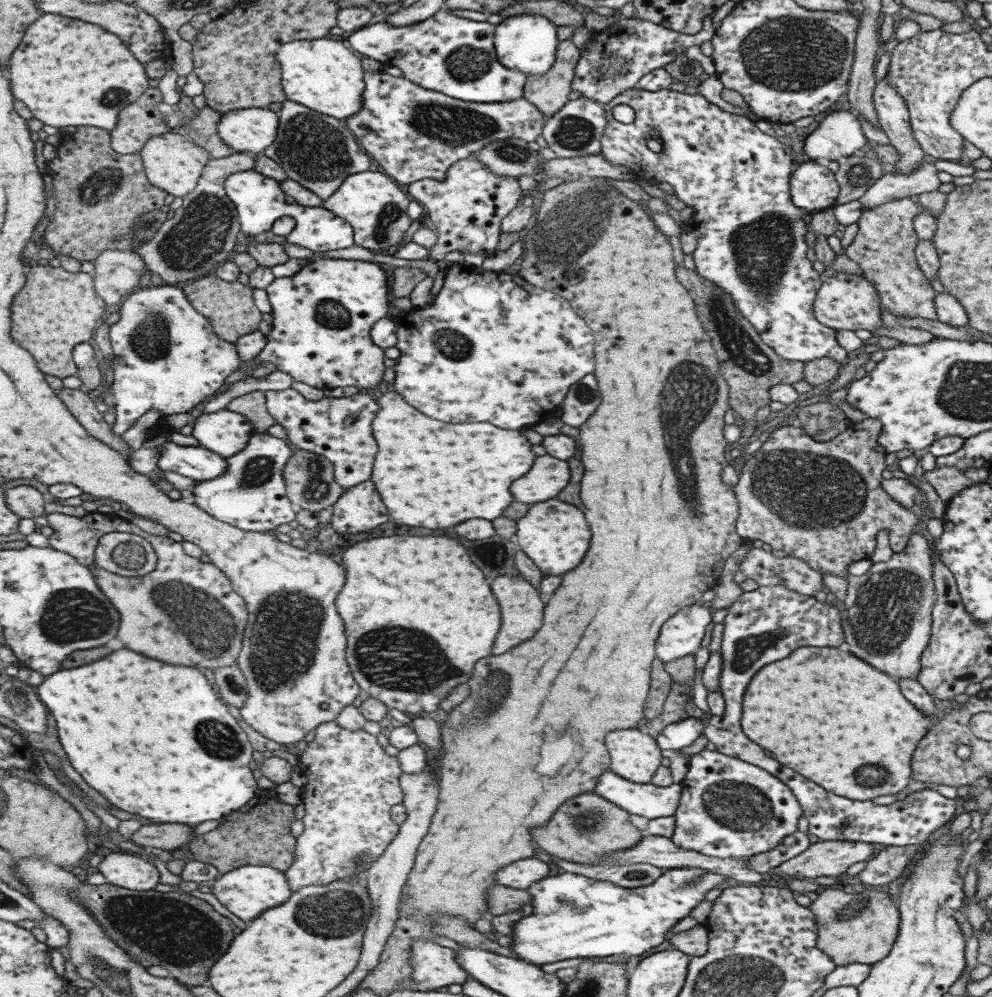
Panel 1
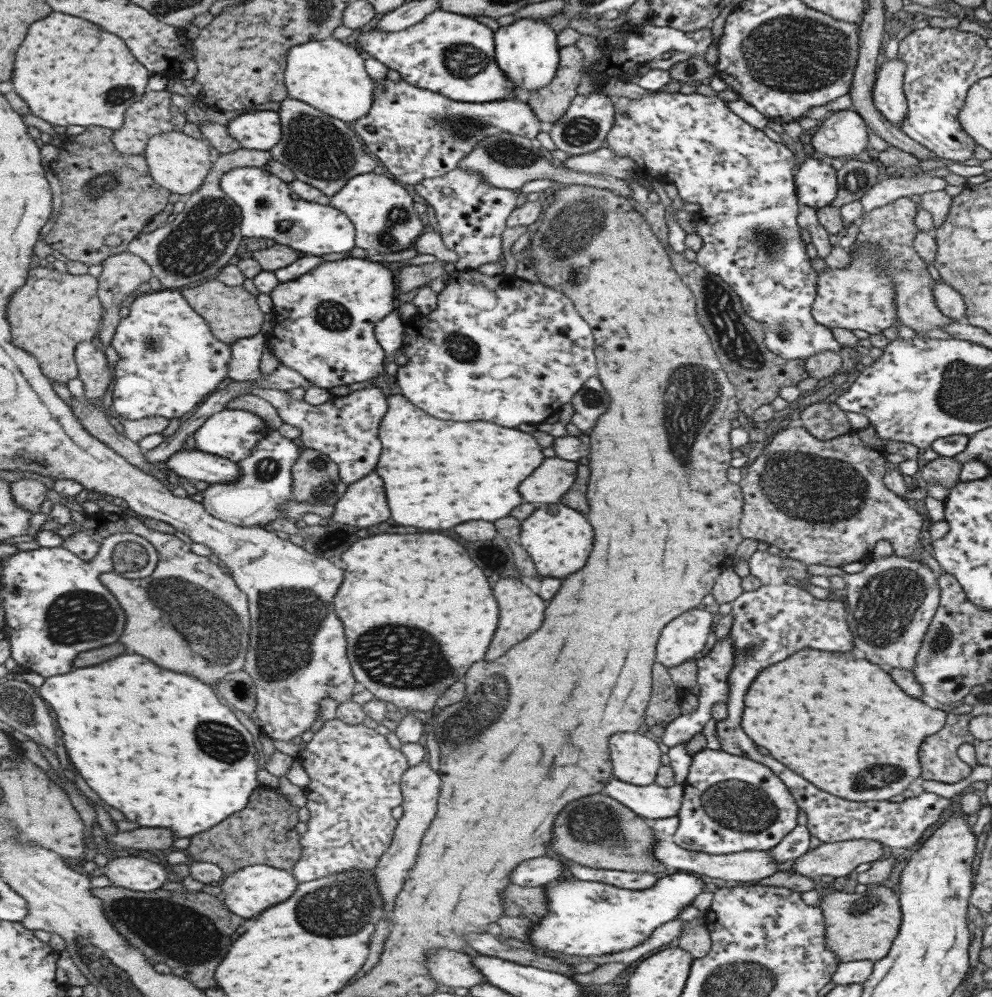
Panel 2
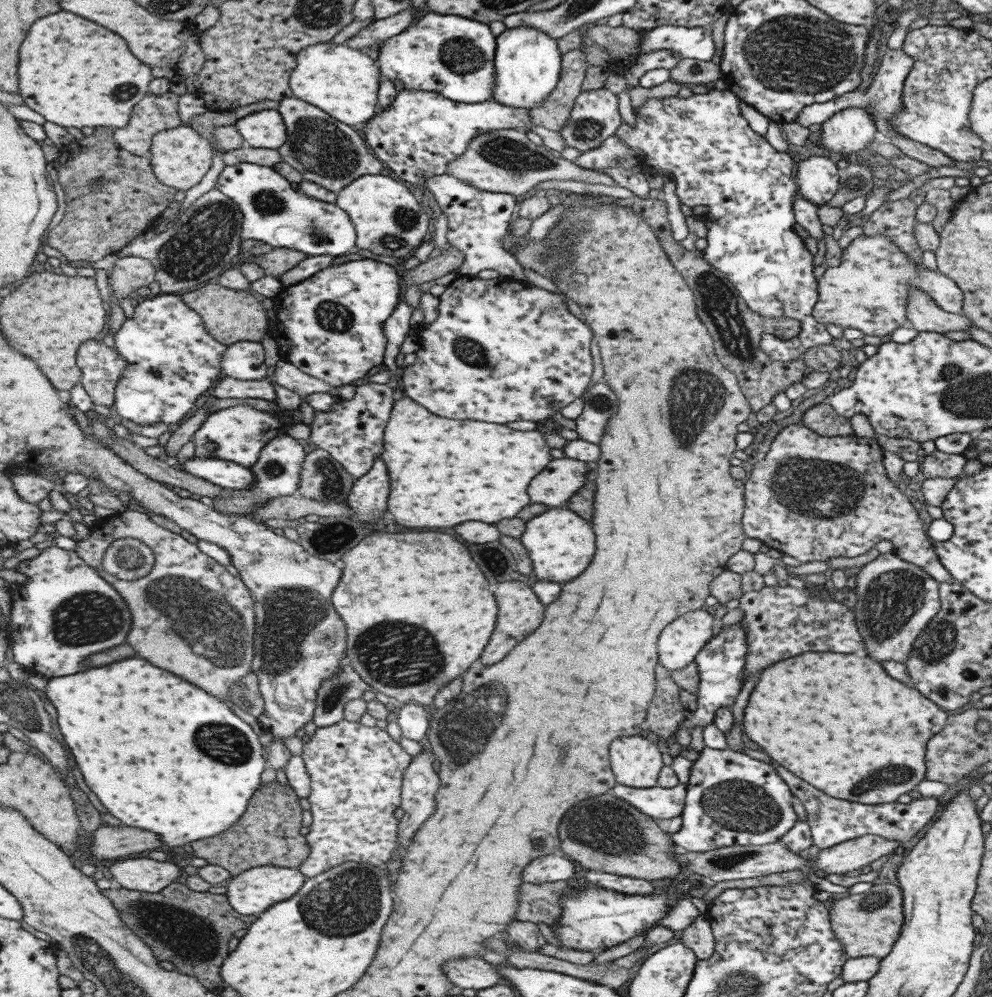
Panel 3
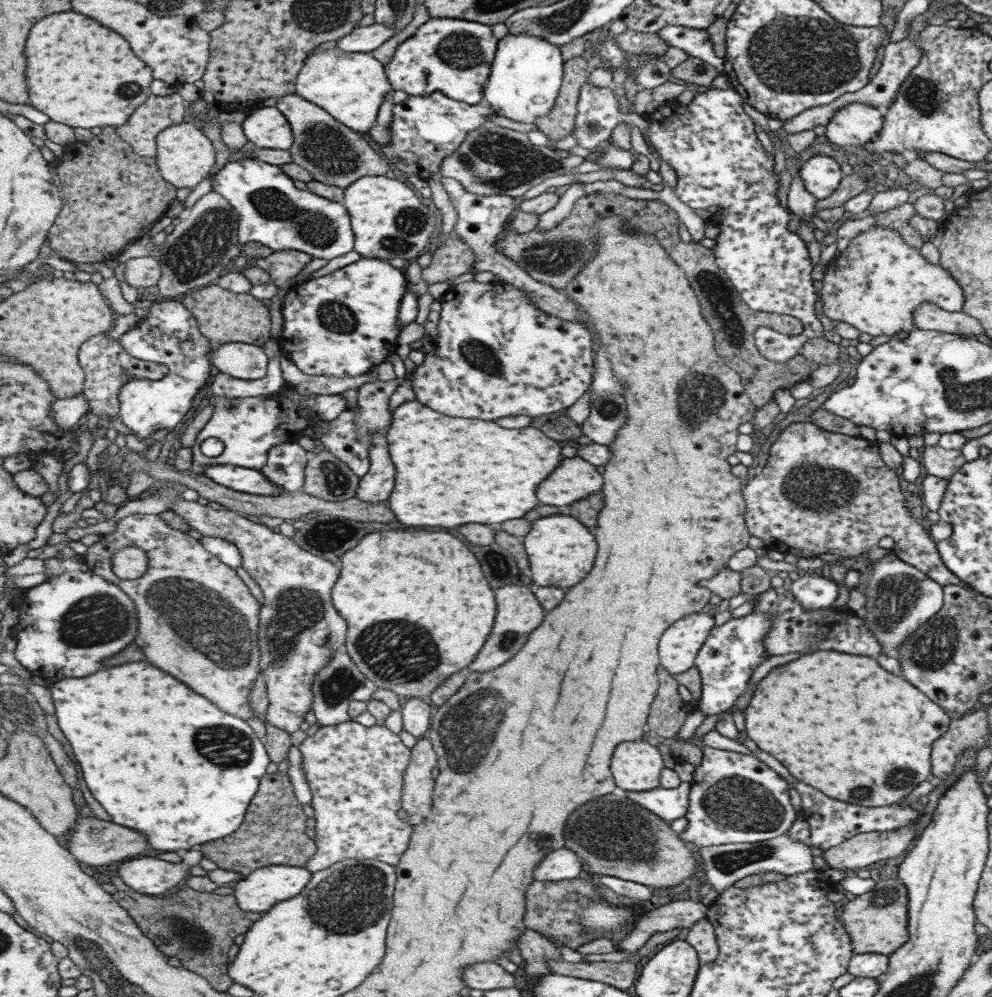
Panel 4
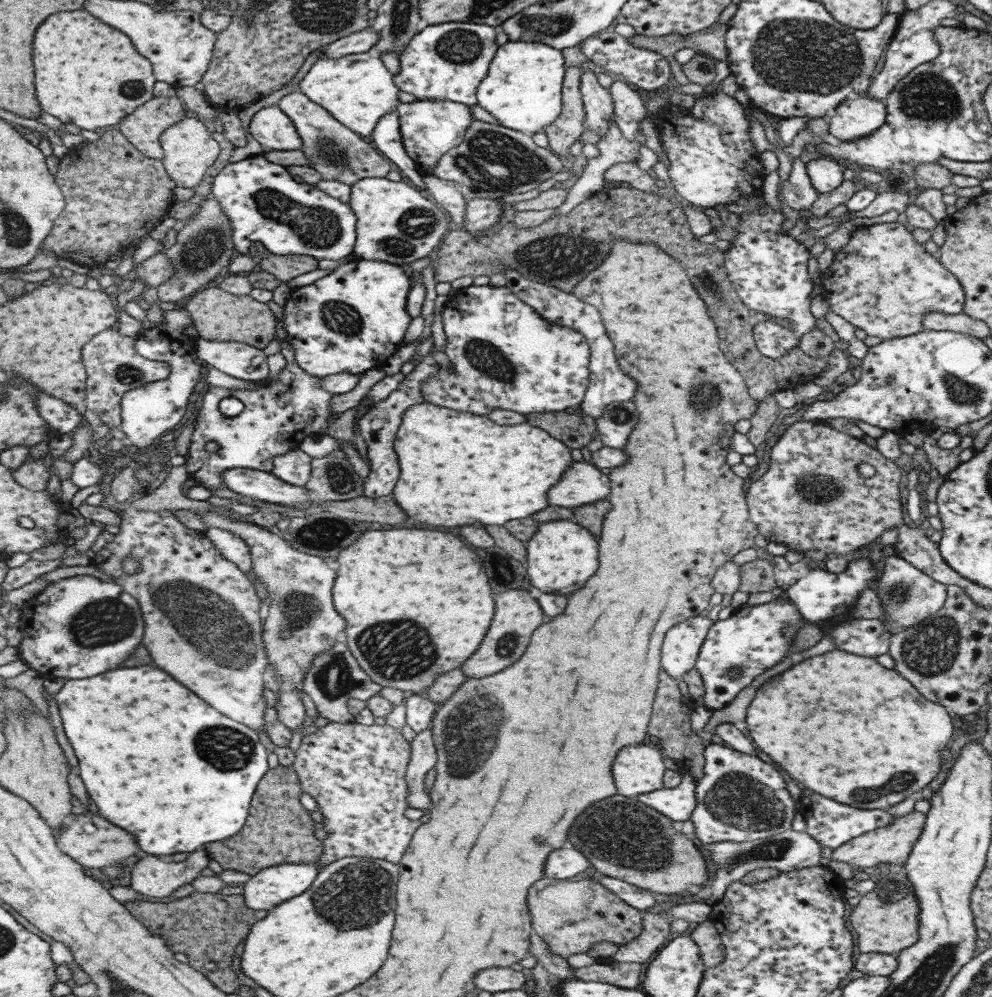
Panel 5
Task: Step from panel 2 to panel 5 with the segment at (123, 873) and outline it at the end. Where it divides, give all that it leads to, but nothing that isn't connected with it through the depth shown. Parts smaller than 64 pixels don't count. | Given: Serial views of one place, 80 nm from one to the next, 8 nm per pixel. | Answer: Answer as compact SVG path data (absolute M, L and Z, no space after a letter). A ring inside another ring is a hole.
M203 848L188 853L180 862L155 855L143 856L129 870L129 886L142 895L169 896L179 886L191 884L199 877L199 871L209 860Z

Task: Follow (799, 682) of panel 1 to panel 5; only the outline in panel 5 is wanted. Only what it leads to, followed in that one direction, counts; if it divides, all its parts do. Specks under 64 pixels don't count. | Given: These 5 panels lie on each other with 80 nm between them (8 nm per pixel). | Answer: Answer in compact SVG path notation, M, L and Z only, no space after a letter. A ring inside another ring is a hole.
M831 650L831 652L825 652L825 654L813 656L809 660L803 660L799 664L793 664L791 668L787 668L779 676L769 678L767 682L763 682L757 688L755 698L751 700L749 708L746 708L744 720L747 725L747 732L749 732L749 738L757 744L757 748L763 754L767 754L773 762L777 762L791 778L801 782L807 790L815 792L819 796L829 798L829 800L839 802L839 804L853 806L853 808L885 810L908 797L911 798L917 795L928 782L935 778L941 765L940 756L943 754L946 742L950 740L953 727L948 710L923 698L908 680L903 680L893 670L887 670L887 668L879 666L871 658L853 656L849 652L839 652L839 650Z

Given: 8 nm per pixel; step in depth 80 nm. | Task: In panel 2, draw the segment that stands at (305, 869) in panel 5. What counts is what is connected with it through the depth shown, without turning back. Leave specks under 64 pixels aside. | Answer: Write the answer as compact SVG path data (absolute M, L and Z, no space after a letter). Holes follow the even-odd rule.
M252 864L229 873L219 884L220 894L218 896L229 912L241 918L252 919L266 908L287 900L297 885L298 882L292 877L290 871L273 868L271 865Z

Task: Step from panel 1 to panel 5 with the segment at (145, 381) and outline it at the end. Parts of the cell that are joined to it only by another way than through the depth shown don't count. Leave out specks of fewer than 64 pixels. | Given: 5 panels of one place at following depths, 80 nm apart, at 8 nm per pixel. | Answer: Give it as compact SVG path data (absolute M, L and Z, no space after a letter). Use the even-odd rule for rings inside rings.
M163 310L161 316L161 324L155 324L134 337L135 348L147 360L165 363L169 367L169 374L163 380L147 383L126 392L122 400L121 430L128 438L126 443L140 449L155 442L155 436L163 434L167 428L173 428L183 418L183 412L187 410L189 392L201 376L201 364L195 362L197 358L193 352L193 338L183 334L183 328L192 324L188 313L185 310Z

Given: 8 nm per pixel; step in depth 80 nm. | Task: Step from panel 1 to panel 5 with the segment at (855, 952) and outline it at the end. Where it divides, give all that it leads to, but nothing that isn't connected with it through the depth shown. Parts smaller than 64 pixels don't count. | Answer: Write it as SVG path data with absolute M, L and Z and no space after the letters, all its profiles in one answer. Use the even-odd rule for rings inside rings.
M900 870L899 873L886 872L885 875L881 876L874 883L873 890L862 894L858 904L851 907L851 912L847 916L847 920L849 921L849 926L857 934L857 948L860 953L895 955L902 948L907 948L910 944L917 942L917 899L903 870Z

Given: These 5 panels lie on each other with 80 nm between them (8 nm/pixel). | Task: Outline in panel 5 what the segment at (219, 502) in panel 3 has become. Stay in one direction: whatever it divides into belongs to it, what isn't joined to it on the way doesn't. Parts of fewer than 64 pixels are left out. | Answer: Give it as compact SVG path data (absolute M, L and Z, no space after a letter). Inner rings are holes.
M297 446L291 452L274 456L270 473L291 486L303 487L310 475L311 458L301 451Z

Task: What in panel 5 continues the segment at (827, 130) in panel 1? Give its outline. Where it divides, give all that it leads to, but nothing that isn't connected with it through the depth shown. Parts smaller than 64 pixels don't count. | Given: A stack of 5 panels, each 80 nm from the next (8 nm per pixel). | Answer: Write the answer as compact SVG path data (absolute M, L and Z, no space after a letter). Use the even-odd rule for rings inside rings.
M864 93L842 100L826 117L828 122L828 139L849 142L863 138L877 130L885 122L885 107L879 98L869 98Z

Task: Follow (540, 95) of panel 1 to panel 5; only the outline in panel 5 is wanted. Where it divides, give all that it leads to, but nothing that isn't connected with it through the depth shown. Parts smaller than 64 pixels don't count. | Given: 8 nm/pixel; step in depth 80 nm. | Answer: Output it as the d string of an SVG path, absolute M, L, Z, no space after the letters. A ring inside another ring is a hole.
M583 64L571 65L564 69L560 90L560 113L553 122L542 128L548 140L547 148L557 155L569 154L569 146L583 131L584 110L580 95L582 72Z

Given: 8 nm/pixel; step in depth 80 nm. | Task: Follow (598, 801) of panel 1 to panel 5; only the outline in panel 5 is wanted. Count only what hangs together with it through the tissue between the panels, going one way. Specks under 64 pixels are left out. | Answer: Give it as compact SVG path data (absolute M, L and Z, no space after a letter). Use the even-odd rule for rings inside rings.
M615 794L595 802L573 820L567 838L567 844L581 852L598 874L617 878L650 893L687 896L707 880L705 861L691 839L673 828L671 819L638 802L636 798Z

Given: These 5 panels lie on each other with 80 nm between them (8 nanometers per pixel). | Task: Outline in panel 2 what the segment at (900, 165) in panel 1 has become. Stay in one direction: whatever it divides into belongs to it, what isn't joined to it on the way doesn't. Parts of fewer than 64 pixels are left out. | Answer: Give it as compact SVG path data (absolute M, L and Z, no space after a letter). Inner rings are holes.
M900 57L884 61L876 72L871 98L874 107L887 122L900 129L906 115L906 98L902 91L904 62Z

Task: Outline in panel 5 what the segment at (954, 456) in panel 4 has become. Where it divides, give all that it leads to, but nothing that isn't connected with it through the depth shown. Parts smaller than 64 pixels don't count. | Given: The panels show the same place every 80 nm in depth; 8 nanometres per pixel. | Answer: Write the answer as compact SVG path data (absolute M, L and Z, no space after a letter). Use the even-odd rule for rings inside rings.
M926 434L924 440L921 441L921 447L931 468L935 468L938 474L944 476L959 464L957 457L959 457L962 450L972 447L972 439L973 436L964 435L959 438L959 444L956 447L942 449L937 446L936 440Z

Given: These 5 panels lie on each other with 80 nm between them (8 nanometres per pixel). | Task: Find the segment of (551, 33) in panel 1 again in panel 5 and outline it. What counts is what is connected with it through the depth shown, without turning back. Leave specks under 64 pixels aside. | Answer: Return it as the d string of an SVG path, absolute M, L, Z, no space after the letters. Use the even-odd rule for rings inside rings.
M507 40L496 48L486 75L477 85L476 104L505 128L530 136L542 132L542 128L560 113L564 69L560 50L537 41Z

